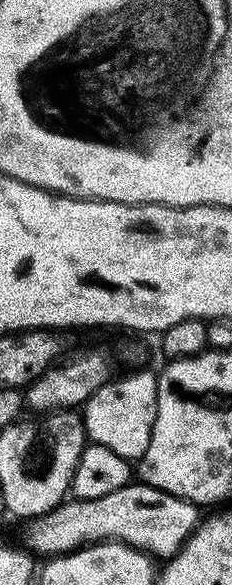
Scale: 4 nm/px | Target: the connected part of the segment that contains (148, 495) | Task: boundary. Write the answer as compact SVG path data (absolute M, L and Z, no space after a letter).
M131 481L123 489L115 489L103 497L93 500L81 500L72 498L51 510L45 516L30 522L31 531L27 535L26 546L38 556L56 557L61 554L76 552L78 547L88 546L91 543L116 541L125 543L128 547L135 547L143 553L152 556L165 555L172 557L180 551L199 522L198 504L188 503L186 499L175 497L163 489L155 489L151 485L140 481Z

